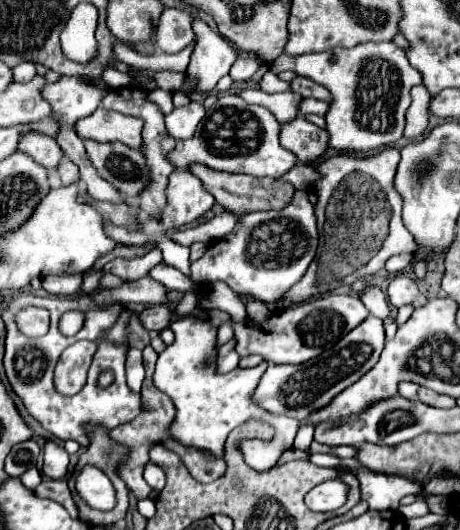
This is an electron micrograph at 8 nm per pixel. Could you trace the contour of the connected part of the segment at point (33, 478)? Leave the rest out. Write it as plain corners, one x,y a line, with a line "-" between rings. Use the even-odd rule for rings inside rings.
29,467
29,469
20,476
20,480
26,487
35,489
42,480
42,474
37,467

